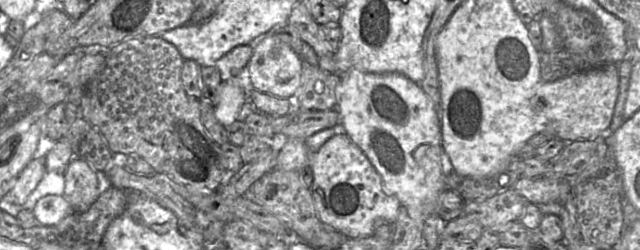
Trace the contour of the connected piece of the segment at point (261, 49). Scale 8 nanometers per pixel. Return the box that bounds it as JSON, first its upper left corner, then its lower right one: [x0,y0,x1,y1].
[247,34,303,100]

